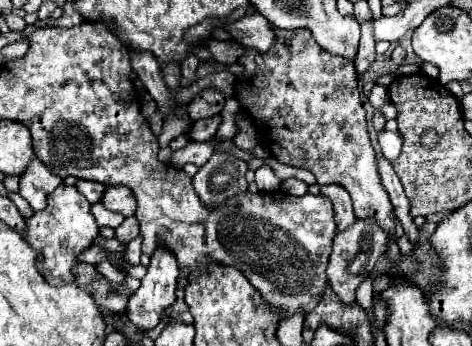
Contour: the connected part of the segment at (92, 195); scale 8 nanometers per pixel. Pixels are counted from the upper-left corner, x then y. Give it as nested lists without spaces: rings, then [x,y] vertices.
[[[78,181],[78,183],[76,183],[76,189],[78,189],[90,203],[98,203],[106,187],[104,187],[102,183],[96,183],[96,181]]]

